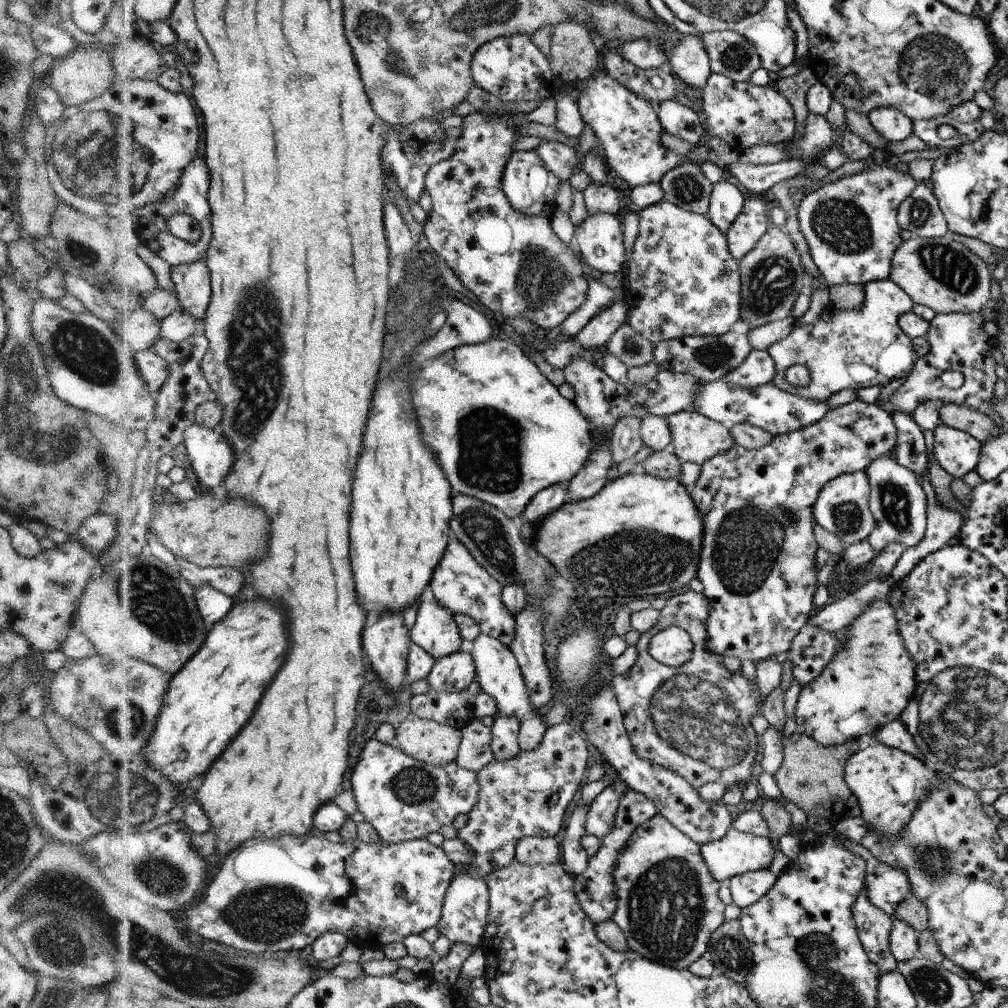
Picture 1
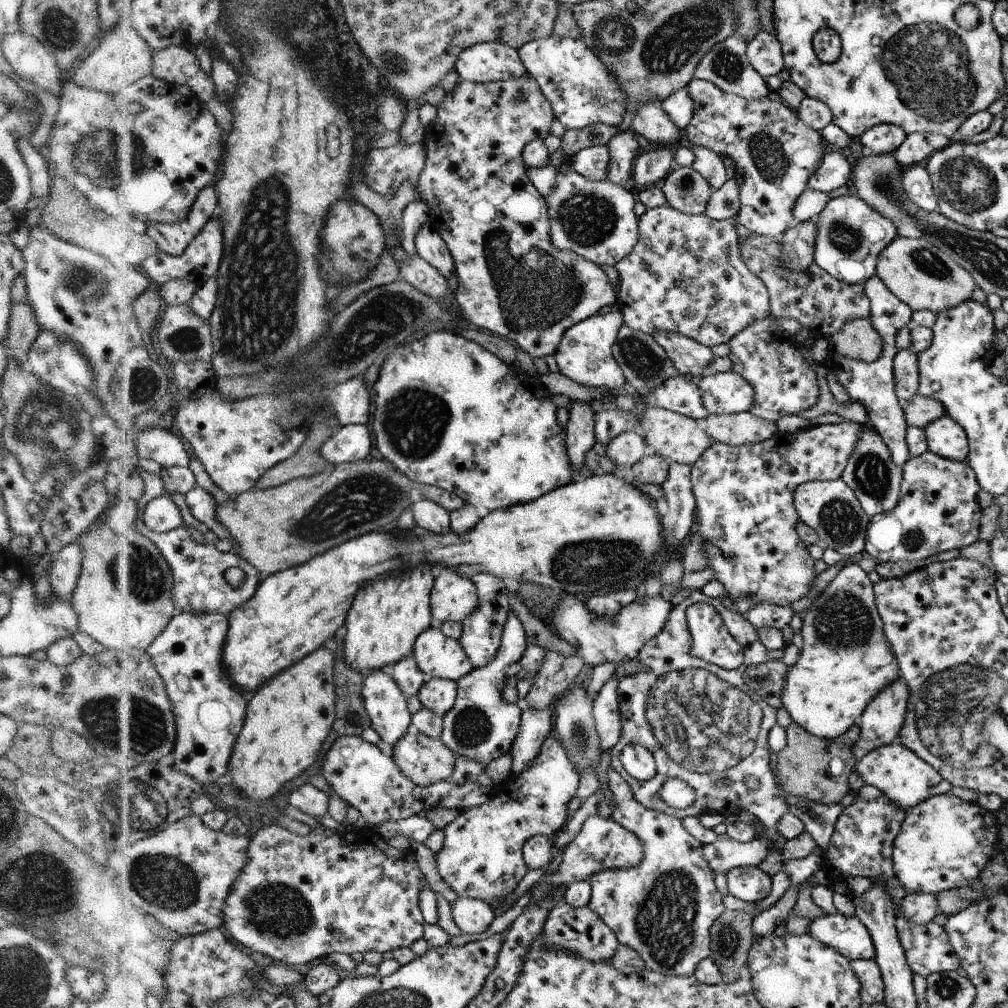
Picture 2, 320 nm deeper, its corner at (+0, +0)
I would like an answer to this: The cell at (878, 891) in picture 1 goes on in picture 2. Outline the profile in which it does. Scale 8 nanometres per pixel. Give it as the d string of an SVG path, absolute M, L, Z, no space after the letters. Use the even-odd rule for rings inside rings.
M950 793L936 795L906 810L902 832L895 838L894 869L907 893L937 895L973 886L995 853L1003 852L998 830L1003 824L995 812Z

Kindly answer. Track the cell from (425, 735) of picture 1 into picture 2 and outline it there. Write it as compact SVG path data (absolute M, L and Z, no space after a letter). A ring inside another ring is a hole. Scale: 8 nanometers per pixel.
M418 732L405 734L393 746L392 758L399 769L420 786L450 779L457 760L456 754L442 740Z

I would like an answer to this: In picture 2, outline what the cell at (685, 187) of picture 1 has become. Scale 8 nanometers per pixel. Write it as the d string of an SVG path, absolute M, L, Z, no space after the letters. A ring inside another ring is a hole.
M676 167L661 187L667 204L687 215L704 215L712 186L694 167Z

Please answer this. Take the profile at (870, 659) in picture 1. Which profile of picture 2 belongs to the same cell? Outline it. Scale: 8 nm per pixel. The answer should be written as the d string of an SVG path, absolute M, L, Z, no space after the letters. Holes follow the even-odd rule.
M849 562L802 616L798 635L802 646L796 663L786 673L781 701L790 718L818 738L835 739L858 724L868 704L900 678L875 602L868 573L858 563Z

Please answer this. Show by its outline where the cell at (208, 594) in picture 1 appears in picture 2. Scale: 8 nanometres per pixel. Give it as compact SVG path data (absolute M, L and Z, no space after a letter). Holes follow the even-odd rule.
M181 612L168 625L162 636L158 637L148 652L153 656L156 666L163 674L179 724L179 740L173 757L174 766L211 791L217 789L220 778L231 774L231 762L235 753L236 743L243 733L247 722L250 696L244 692L229 673L225 663L228 635L231 630L231 618L224 613L193 613Z

